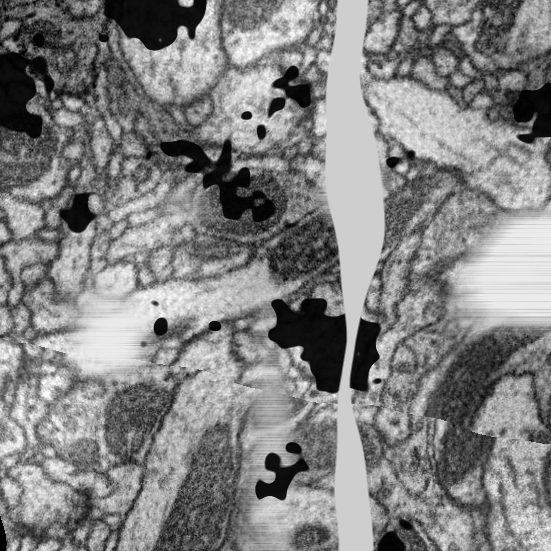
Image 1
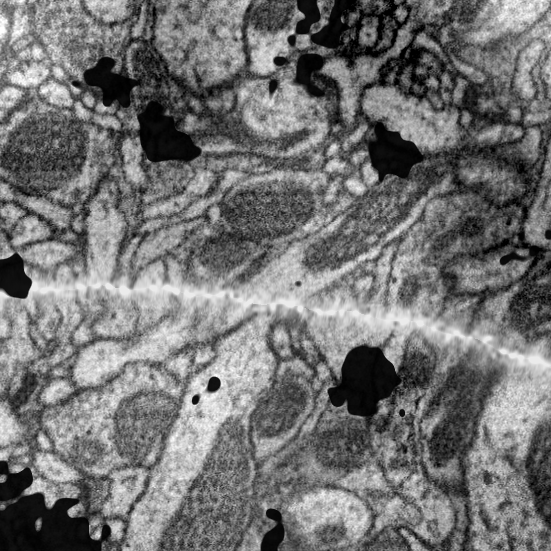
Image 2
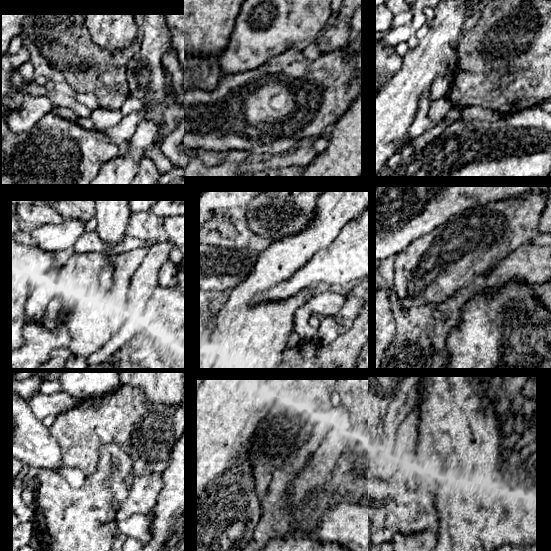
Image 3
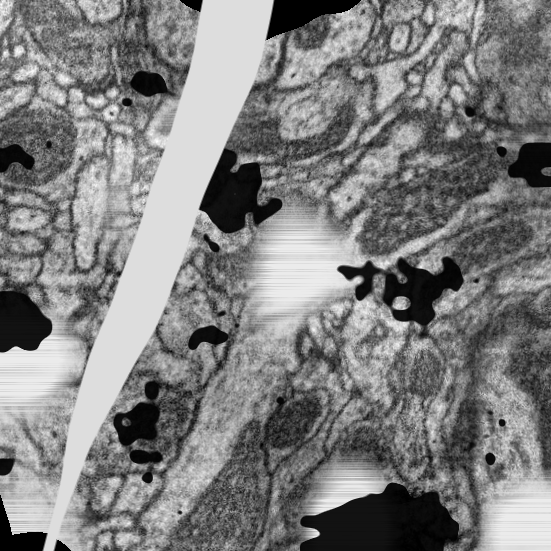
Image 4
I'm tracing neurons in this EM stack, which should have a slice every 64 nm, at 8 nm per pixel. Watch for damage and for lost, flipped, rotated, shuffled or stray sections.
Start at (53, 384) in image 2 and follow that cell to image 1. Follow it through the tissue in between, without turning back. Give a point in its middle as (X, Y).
(50, 388)

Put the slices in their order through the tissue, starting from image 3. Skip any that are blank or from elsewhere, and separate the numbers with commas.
3, 4, 2, 1

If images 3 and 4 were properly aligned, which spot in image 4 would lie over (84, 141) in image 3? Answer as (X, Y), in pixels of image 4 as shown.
(73, 124)

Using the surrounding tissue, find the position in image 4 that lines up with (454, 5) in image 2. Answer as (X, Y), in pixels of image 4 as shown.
(475, 10)

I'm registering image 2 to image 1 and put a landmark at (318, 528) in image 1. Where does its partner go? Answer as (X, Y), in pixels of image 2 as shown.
(332, 528)

